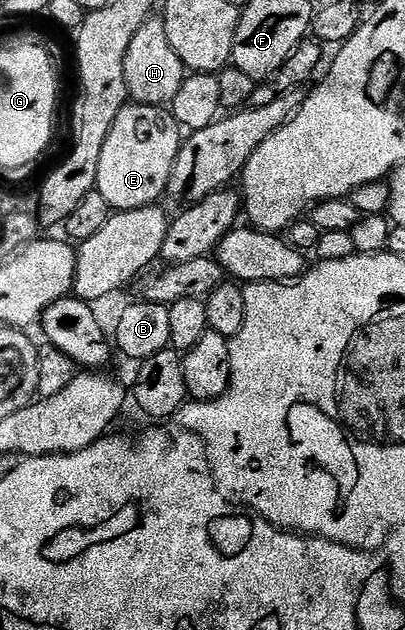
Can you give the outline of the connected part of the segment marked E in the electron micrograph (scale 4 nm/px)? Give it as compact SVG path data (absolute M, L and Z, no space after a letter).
M126 104L107 132L95 189L107 200L110 211L134 210L160 203L183 145L183 128L163 106Z

